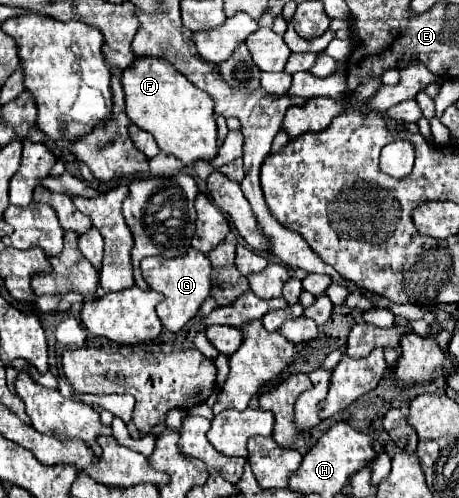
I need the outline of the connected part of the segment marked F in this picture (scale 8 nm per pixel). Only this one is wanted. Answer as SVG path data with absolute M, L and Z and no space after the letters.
M137 57L121 75L127 101L127 117L143 131L149 131L159 149L175 155L185 165L193 161L211 161L217 155L217 127L211 97L189 83L171 63L155 57Z

